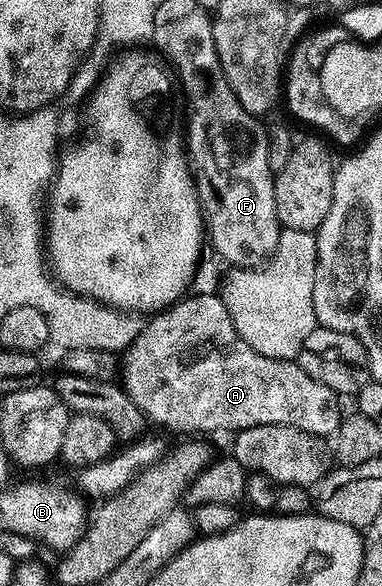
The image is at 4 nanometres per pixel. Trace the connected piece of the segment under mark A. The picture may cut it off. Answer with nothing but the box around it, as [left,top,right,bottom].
[120,294,344,437]

